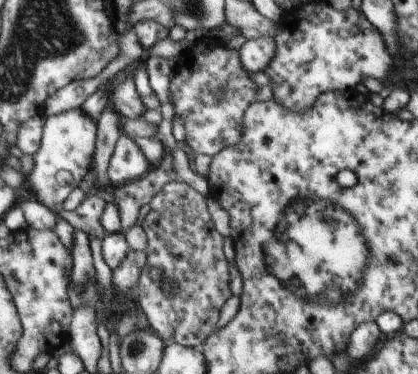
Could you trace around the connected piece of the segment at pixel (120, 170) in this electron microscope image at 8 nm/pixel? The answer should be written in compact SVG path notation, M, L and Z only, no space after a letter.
M123 135L117 145L113 160L110 160L110 181L112 187L138 181L146 176L152 162L146 157L145 151L133 139Z

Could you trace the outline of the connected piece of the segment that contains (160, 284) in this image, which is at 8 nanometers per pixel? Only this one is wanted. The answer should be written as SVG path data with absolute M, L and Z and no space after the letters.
M186 182L168 184L151 203L151 213L143 222L149 238L149 266L141 277L138 306L142 308L150 323L150 328L158 334L166 345L180 344L186 347L203 346L217 332L222 308L232 298L230 288L230 264L224 252L225 237L217 231L211 214L208 198Z

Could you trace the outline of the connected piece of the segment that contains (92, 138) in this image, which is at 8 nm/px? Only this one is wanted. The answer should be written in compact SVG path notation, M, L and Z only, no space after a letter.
M74 108L62 114L49 116L44 132L44 142L34 158L34 168L25 175L28 189L36 192L38 200L64 214L64 202L76 188L81 188L90 172L96 168L98 137L101 136L101 123L84 108Z

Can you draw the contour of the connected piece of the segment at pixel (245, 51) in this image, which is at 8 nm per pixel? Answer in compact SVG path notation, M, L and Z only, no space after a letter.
M274 37L250 39L241 49L241 60L246 71L254 73L265 72L276 57L278 48Z

